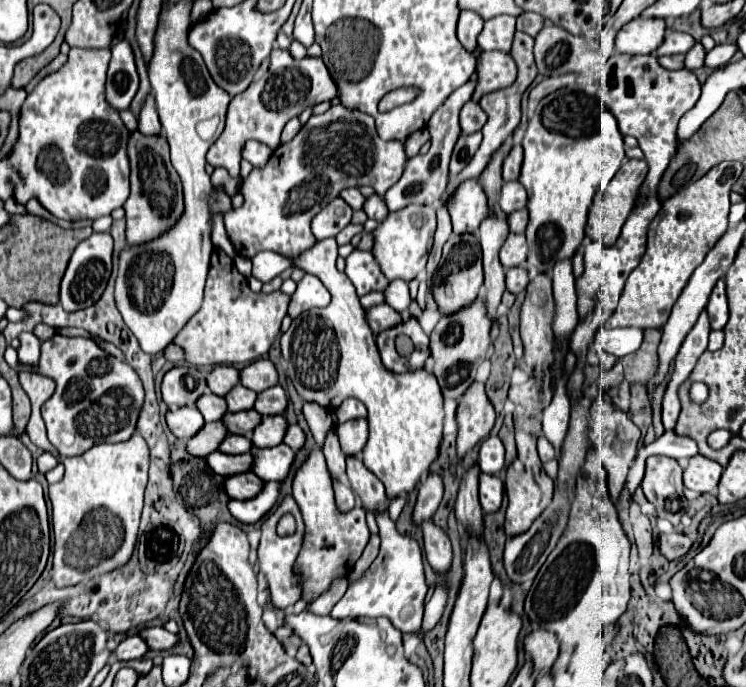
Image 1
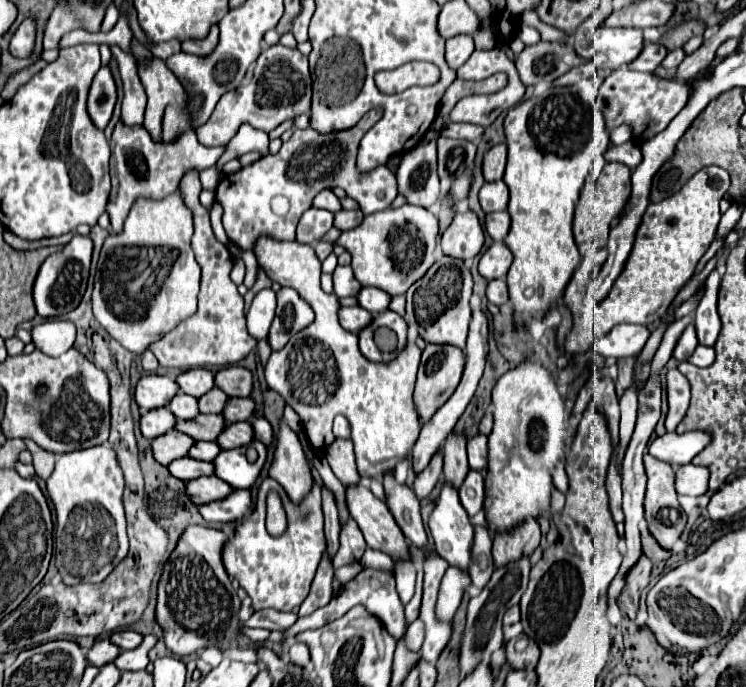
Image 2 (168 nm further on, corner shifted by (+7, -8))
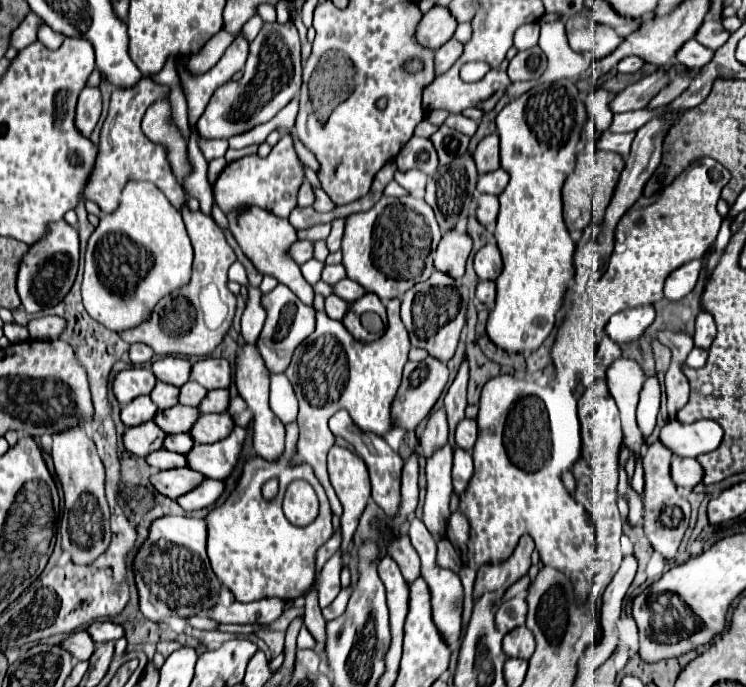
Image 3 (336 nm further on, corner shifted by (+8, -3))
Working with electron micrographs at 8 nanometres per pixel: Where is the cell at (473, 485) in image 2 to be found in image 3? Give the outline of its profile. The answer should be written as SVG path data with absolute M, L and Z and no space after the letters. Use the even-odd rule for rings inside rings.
M454 449L454 465L452 465L452 483L454 483L454 491L460 495L464 493L470 477L474 471L474 463L472 463L472 455L466 449Z

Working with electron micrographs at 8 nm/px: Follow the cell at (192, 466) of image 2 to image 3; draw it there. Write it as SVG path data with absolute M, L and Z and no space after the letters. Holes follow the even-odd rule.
M158 449L158 451L152 451L150 455L144 457L144 461L158 469L158 471L164 471L164 469L174 469L174 467L186 467L186 457L180 455L180 453L172 453L172 451L166 451L166 449Z

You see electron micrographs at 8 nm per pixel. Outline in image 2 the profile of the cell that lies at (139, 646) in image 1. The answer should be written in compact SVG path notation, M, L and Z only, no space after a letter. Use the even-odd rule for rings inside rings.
M101 640L101 642L97 642L97 644L89 650L87 660L89 660L91 666L101 668L103 664L113 662L119 654L121 654L121 648L119 648L119 646L111 644L111 640Z

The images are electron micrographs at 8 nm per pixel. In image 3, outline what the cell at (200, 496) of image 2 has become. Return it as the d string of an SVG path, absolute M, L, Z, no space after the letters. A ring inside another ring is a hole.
M188 467L158 471L150 477L150 483L156 489L156 493L170 497L170 499L176 499L176 497L192 491L200 481L204 481L204 477L196 471L190 471Z

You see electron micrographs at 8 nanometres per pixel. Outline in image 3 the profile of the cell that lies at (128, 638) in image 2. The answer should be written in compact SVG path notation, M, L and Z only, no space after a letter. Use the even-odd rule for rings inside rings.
M102 621L102 623L92 623L90 629L86 629L88 635L92 635L92 639L96 643L102 643L102 641L116 641L120 637L124 637L124 629L116 623L110 623L110 621Z

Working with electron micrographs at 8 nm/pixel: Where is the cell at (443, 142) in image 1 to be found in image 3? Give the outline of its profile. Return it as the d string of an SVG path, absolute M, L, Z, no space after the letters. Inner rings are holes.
M410 137L406 141L406 147L396 157L396 165L400 171L408 169L422 169L426 175L432 175L438 167L438 155L432 147L430 139L422 137Z

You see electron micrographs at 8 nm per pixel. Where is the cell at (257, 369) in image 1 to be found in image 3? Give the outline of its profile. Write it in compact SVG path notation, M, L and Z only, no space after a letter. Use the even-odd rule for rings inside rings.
M200 359L192 363L190 379L206 389L226 389L232 383L232 367L226 359Z

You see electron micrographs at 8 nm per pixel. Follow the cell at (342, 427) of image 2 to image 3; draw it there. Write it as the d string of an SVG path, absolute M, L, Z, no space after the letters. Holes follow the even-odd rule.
M340 409L340 411L330 419L330 431L332 431L334 435L344 437L344 439L354 447L354 451L364 459L364 463L368 465L368 471L370 471L370 479L372 479L372 499L374 499L374 501L384 509L384 513L392 519L392 517L396 515L396 511L398 511L398 501L400 501L400 473L402 473L402 465L404 465L402 457L400 457L398 453L394 453L382 437L378 437L378 435L374 435L374 433L364 433L364 431L360 431L360 429L352 423L348 411L344 411L344 409Z

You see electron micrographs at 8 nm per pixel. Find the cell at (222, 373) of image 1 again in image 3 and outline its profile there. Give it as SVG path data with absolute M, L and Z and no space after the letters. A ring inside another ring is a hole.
M162 357L152 363L156 381L182 387L190 379L190 361L182 357Z

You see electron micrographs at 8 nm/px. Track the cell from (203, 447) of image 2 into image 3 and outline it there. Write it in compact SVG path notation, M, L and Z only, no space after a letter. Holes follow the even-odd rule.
M166 435L166 449L174 453L188 453L194 447L194 441L190 435Z

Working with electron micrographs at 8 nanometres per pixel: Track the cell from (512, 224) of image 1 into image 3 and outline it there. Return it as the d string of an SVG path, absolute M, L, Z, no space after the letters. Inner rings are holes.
M480 195L478 197L476 217L478 217L478 221L482 225L496 223L496 217L498 217L498 197L494 197L494 195Z

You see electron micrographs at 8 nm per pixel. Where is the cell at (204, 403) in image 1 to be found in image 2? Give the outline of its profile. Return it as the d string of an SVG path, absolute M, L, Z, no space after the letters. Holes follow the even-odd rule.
M177 394L171 404L169 410L177 416L177 420L193 420L195 416L199 416L199 406L197 406L197 398L187 396L187 394Z

